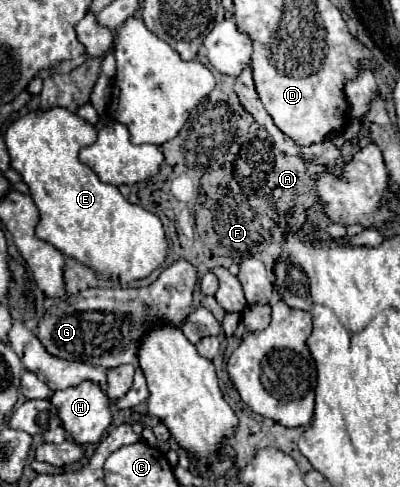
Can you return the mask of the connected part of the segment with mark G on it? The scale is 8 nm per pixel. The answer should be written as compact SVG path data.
M176 261L170 267L166 267L160 277L146 289L84 289L76 295L68 295L60 301L56 301L48 311L46 317L38 323L36 337L40 343L44 343L46 351L50 355L56 355L60 359L68 361L82 361L90 365L100 365L100 367L118 367L122 363L134 363L136 361L136 351L138 351L138 339L142 333L158 321L168 321L172 325L180 325L184 317L192 311L192 289L196 285L196 271L188 261Z

